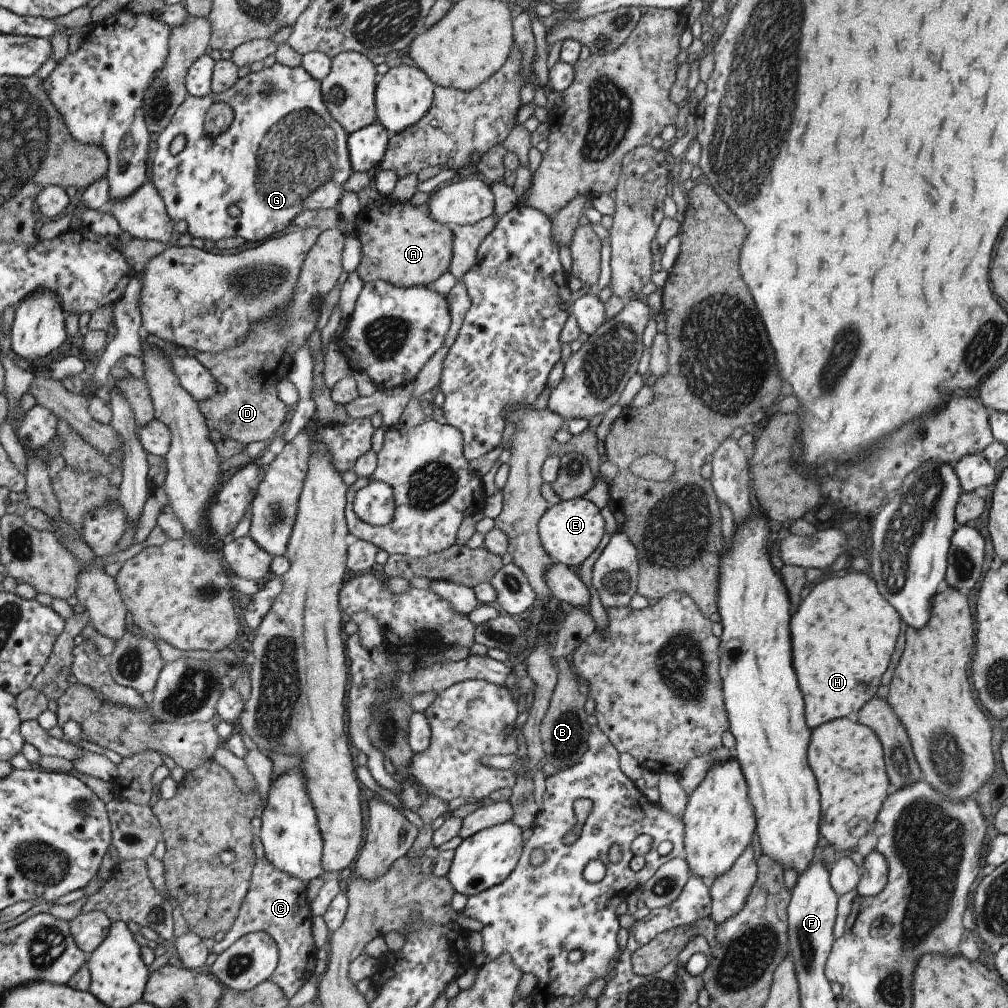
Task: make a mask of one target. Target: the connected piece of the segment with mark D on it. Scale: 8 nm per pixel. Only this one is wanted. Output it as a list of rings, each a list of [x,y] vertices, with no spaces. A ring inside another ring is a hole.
[[[340,227],[321,231],[298,269],[293,302],[289,302],[289,306],[285,306],[285,310],[281,312],[283,318],[269,318],[269,322],[251,326],[249,334],[245,334],[243,342],[239,342],[237,346],[221,350],[221,354],[199,358],[200,363],[225,390],[221,396],[213,396],[205,402],[197,403],[209,431],[215,429],[221,437],[244,445],[248,442],[264,442],[280,429],[279,426],[285,422],[288,407],[277,398],[275,386],[289,372],[291,355],[303,346],[305,338],[311,334],[317,322],[317,300],[323,298],[344,277],[342,250],[343,235]],[[281,320],[285,320],[283,326],[279,324]]]

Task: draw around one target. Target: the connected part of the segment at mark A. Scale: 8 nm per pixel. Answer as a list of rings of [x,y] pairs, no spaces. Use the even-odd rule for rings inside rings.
[[[379,197],[370,209],[365,207],[358,211],[353,226],[361,244],[361,258],[356,272],[363,283],[380,280],[401,288],[427,287],[448,269],[452,253],[452,231],[447,230],[445,224],[431,220],[429,206],[425,203],[411,206],[409,201],[393,203]]]

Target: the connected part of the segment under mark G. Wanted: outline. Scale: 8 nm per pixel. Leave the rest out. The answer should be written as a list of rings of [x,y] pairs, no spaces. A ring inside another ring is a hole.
[[[274,63],[272,66],[263,67],[258,72],[248,73],[242,78],[238,78],[237,82],[229,90],[225,92],[215,94],[209,93],[206,96],[194,97],[187,95],[185,100],[177,107],[177,110],[173,113],[169,124],[153,137],[155,141],[155,152],[153,152],[153,158],[151,158],[151,179],[150,183],[157,190],[161,202],[165,207],[165,212],[169,216],[169,220],[175,224],[182,220],[186,224],[186,233],[193,238],[202,238],[216,241],[219,238],[225,238],[226,236],[239,236],[248,242],[251,246],[261,241],[267,240],[269,236],[277,234],[279,230],[287,227],[293,218],[297,218],[297,214],[305,211],[318,211],[321,209],[333,209],[339,202],[340,196],[345,188],[345,182],[349,180],[352,170],[348,158],[346,138],[347,133],[333,118],[327,109],[324,102],[321,100],[320,95],[320,81],[313,80],[303,67],[288,67],[280,63]],[[269,84],[269,92],[262,92],[262,87]],[[175,136],[185,136],[185,145],[183,150],[177,152],[177,154],[171,154],[169,152],[169,142],[175,138]],[[231,208],[237,208],[237,214],[229,214]]]

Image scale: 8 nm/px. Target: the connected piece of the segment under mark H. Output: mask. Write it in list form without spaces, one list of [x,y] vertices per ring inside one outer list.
[[[849,571],[845,576],[823,579],[801,600],[789,622],[789,638],[793,654],[791,666],[805,702],[805,722],[809,728],[857,712],[875,694],[899,634],[899,630],[883,630],[883,622],[893,628],[899,626],[895,610],[889,602],[883,602],[874,580],[866,572]]]

